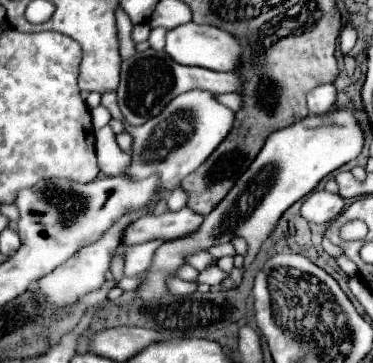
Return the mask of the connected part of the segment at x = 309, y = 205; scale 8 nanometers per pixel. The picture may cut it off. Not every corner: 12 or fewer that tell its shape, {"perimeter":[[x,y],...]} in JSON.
{"perimeter":[[326,189],[312,191],[302,203],[310,223],[330,223],[344,199]]}

